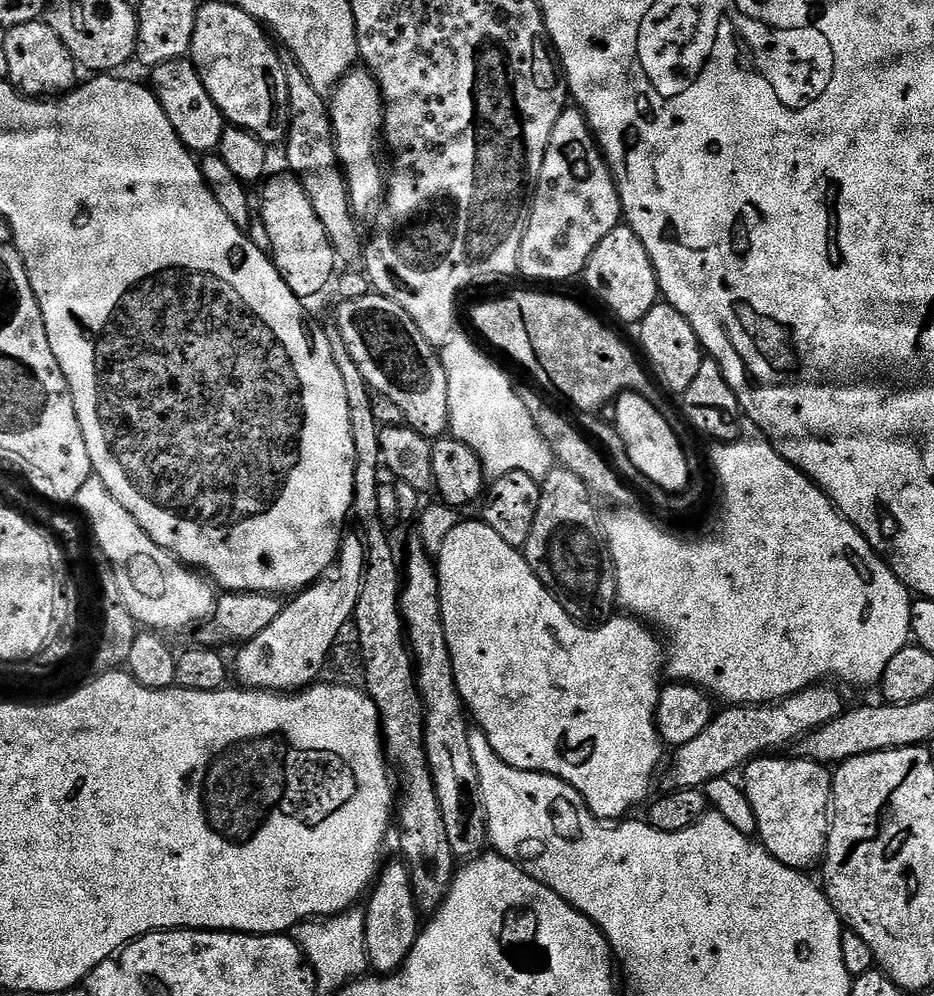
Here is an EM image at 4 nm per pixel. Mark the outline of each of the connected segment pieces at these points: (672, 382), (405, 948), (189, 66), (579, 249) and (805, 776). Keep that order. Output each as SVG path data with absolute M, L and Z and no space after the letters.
M658 302L640 319L638 331L640 331L641 348L639 351L650 368L652 363L651 371L654 376L656 371L657 376L655 379L657 381L660 379L670 391L682 394L686 386L694 382L698 366L702 366L702 362L706 359L706 353L700 347L698 334L694 334L694 326L690 326L690 322L686 322L686 318L682 318L682 314L674 310L674 306L670 306L667 302Z
M403 863L383 865L378 879L367 897L364 921L366 922L366 954L373 973L391 974L400 971L422 927L421 913L416 910L412 897L412 880Z
M191 59L160 64L151 69L150 76L153 94L158 98L162 110L166 110L166 118L170 118L174 134L178 134L178 138L188 147L188 151L193 154L215 153L222 142L226 121L218 106L214 106L210 94L206 94L206 86L202 86L202 78Z
M565 107L558 122L554 122L542 174L532 196L528 229L518 254L519 275L528 280L572 280L575 276L577 279L598 242L621 224L616 183L596 137L588 129L588 120L579 108Z
M757 758L742 769L742 787L748 805L754 810L759 843L779 864L812 870L828 849L828 825L832 802L832 772L812 760Z

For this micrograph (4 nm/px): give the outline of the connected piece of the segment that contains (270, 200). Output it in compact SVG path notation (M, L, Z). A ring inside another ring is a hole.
M273 175L263 185L265 188L260 196L260 206L258 202L258 218L266 226L266 234L270 234L272 263L296 297L308 302L311 296L318 295L327 284L329 287L333 283L338 272L338 261L336 251L330 246L330 238L326 238L326 229L322 227L322 222L318 222L318 214L314 214L310 198L306 198L306 190L302 190L295 176L283 175Z

